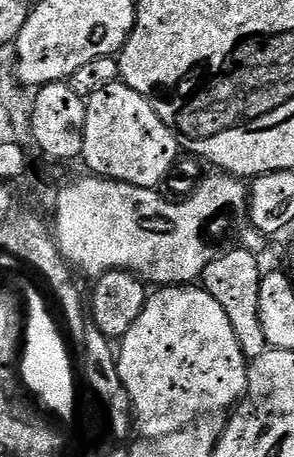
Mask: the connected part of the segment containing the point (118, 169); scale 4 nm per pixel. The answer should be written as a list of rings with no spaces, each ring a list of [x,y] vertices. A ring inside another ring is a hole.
[[[119,80],[86,99],[84,148],[80,158],[86,161],[91,175],[133,186],[158,188],[179,161],[180,147],[164,120],[156,116],[150,101]]]

